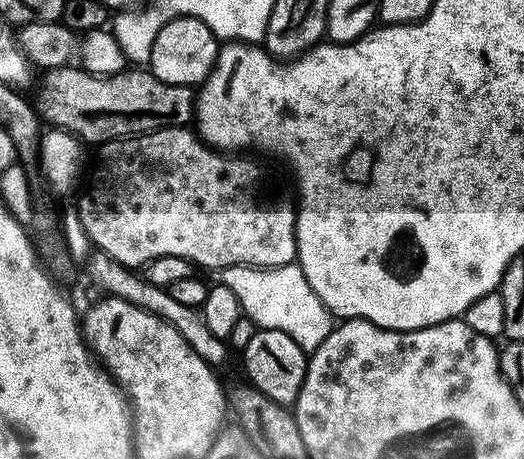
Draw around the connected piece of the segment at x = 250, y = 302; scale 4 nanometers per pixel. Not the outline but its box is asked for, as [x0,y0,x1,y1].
[223,264,334,352]

